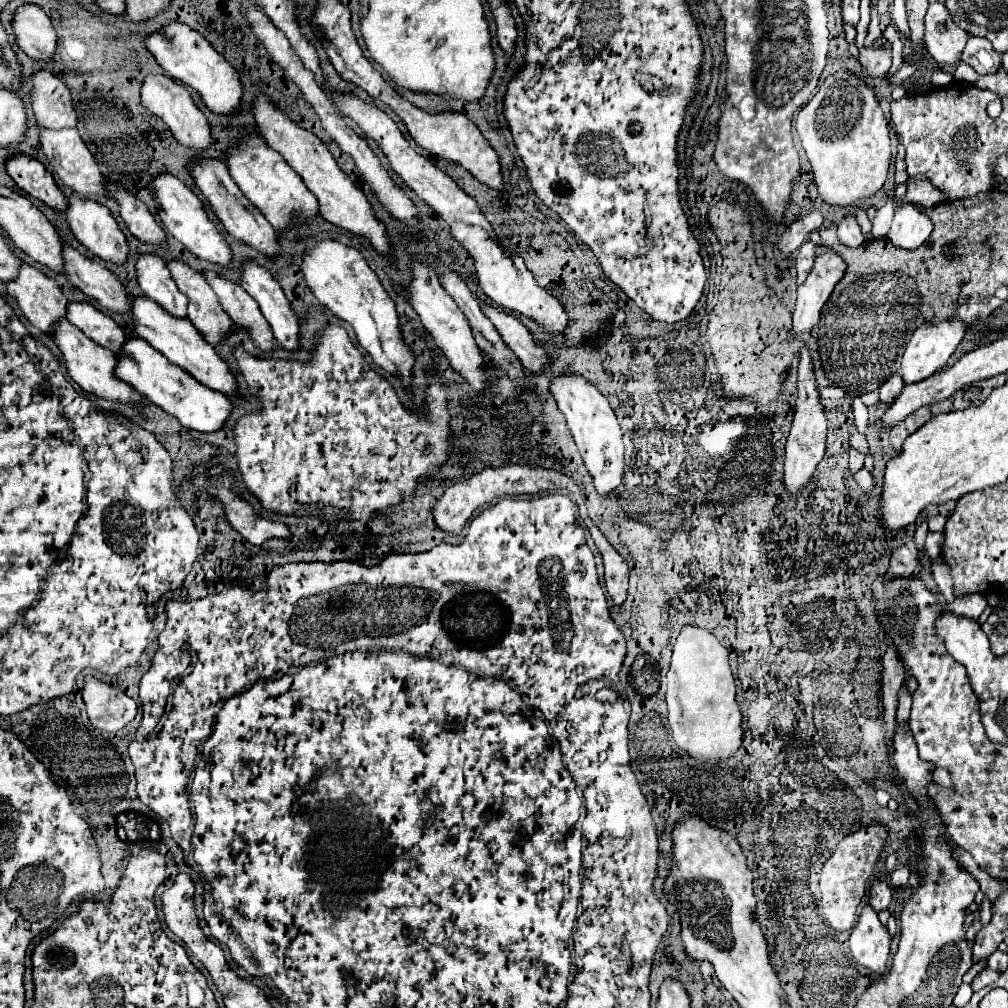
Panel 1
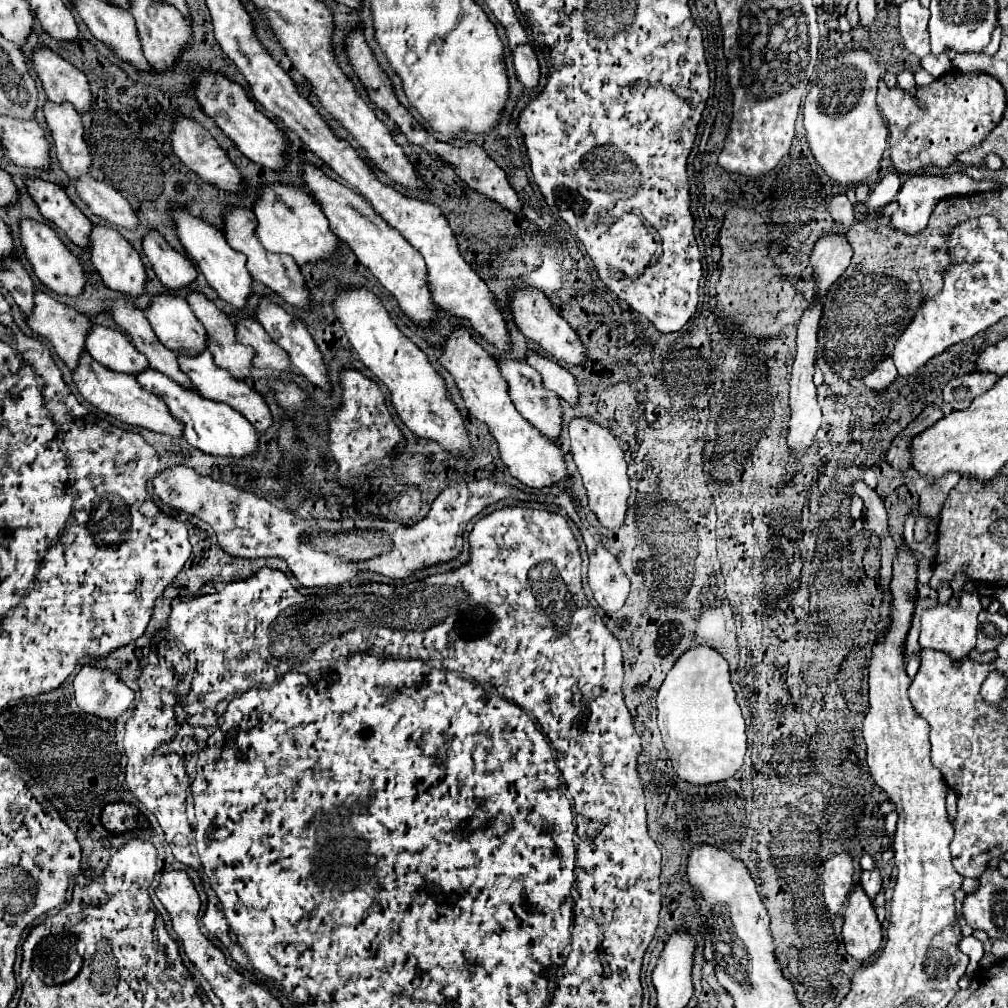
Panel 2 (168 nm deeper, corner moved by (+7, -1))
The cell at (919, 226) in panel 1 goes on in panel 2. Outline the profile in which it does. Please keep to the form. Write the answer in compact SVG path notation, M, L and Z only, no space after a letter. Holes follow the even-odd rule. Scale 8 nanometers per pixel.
M954 173L948 179L940 179L934 175L912 175L904 181L904 185L900 187L896 201L898 201L898 209L890 219L890 225L896 231L902 233L910 233L910 235L918 235L922 229L926 229L928 225L928 217L934 209L934 205L948 195L968 195L968 193L976 193L976 191L990 191L996 189L996 183L992 181L974 181L970 179L966 173Z

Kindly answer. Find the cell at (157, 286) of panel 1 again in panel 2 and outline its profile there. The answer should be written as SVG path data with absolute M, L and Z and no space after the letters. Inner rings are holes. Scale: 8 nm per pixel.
M158 293L146 307L146 319L162 345L176 351L200 353L206 347L206 331L190 311L186 299L172 293Z

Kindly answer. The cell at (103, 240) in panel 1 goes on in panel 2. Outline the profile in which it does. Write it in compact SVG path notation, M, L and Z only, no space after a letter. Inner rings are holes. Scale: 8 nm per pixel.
M92 225L88 251L90 251L92 265L100 273L106 287L126 293L126 295L140 295L142 293L146 273L144 273L144 265L140 261L140 255L130 247L130 243L116 229L104 227L104 225Z

